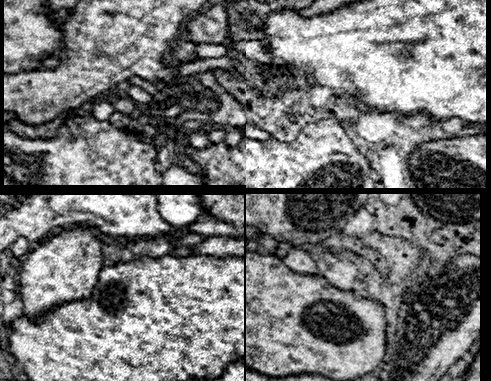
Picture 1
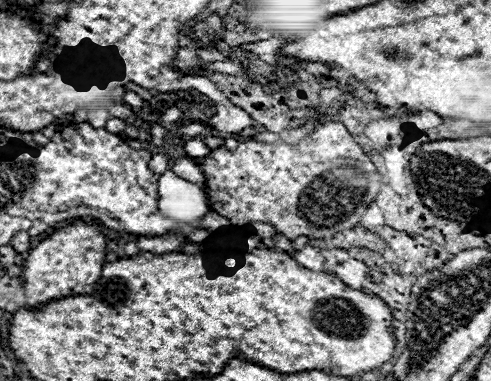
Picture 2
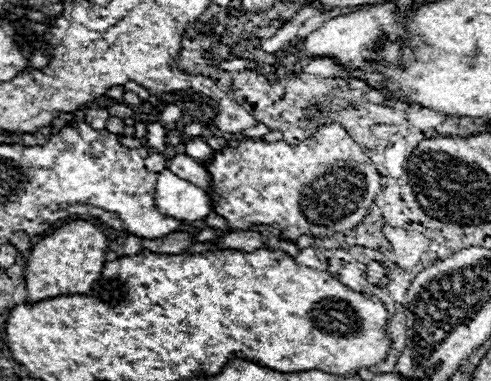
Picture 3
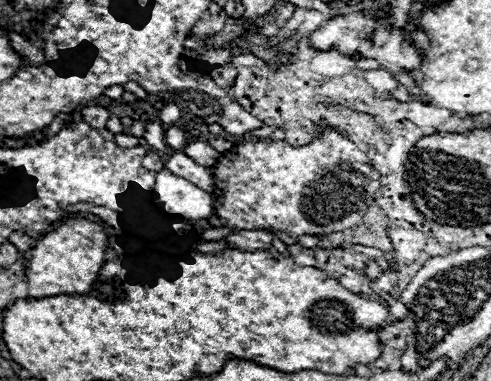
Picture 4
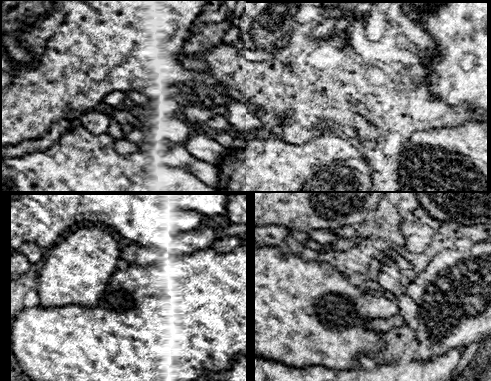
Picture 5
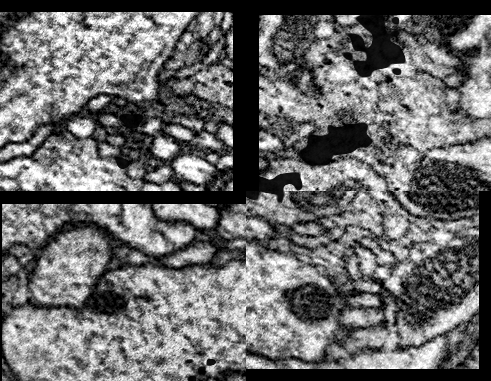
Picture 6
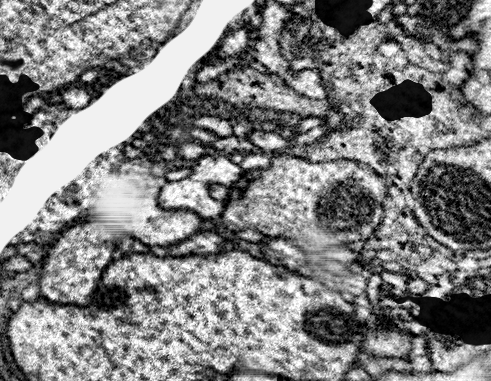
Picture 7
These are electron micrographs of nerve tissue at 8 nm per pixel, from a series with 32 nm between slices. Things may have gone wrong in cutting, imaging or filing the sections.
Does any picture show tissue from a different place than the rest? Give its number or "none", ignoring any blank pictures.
none

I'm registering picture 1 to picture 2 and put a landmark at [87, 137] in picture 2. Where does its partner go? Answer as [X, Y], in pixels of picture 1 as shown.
[91, 131]

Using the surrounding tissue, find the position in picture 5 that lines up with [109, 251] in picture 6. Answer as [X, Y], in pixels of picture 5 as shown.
[119, 249]

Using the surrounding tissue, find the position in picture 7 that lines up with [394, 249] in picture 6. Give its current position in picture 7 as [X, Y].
[421, 276]

